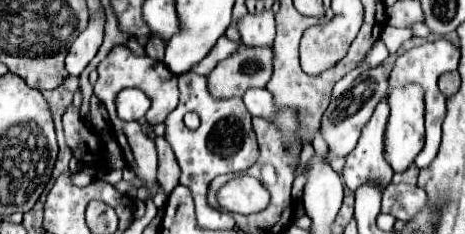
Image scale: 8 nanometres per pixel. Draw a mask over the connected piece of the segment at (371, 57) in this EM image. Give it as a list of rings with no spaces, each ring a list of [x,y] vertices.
[[[378,39],[378,41],[372,45],[372,49],[368,51],[368,55],[364,57],[364,61],[368,61],[372,67],[376,67],[376,65],[380,65],[386,57],[388,57],[388,49],[386,49],[384,43]]]

